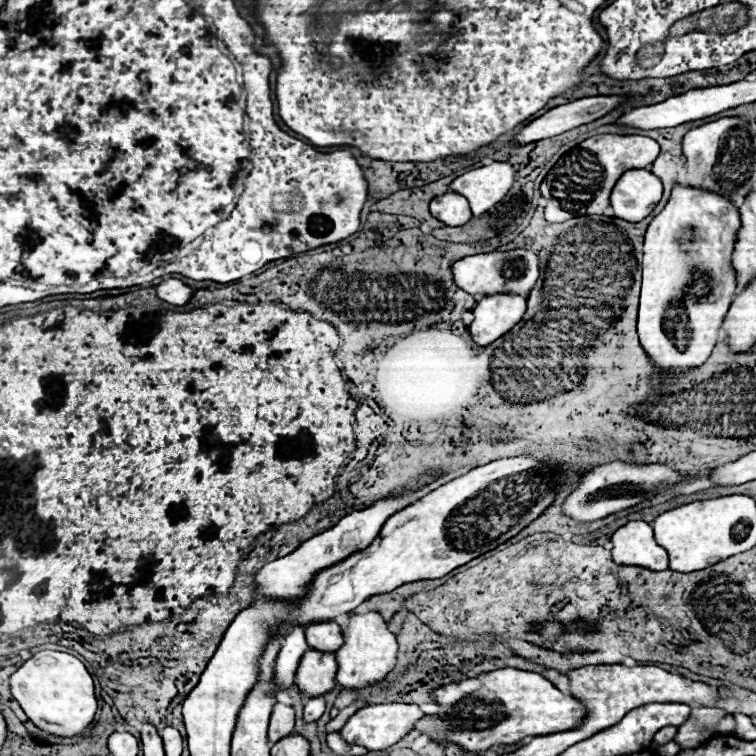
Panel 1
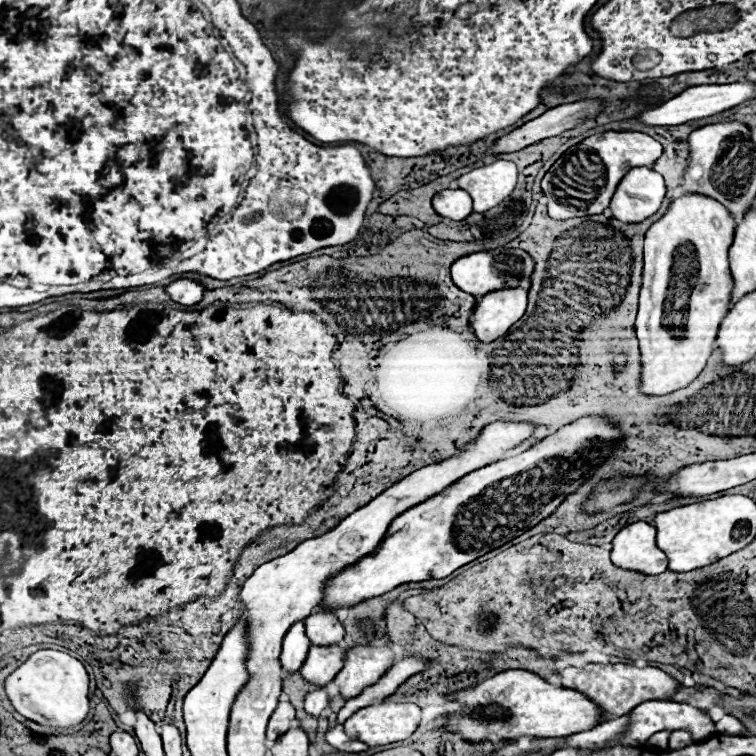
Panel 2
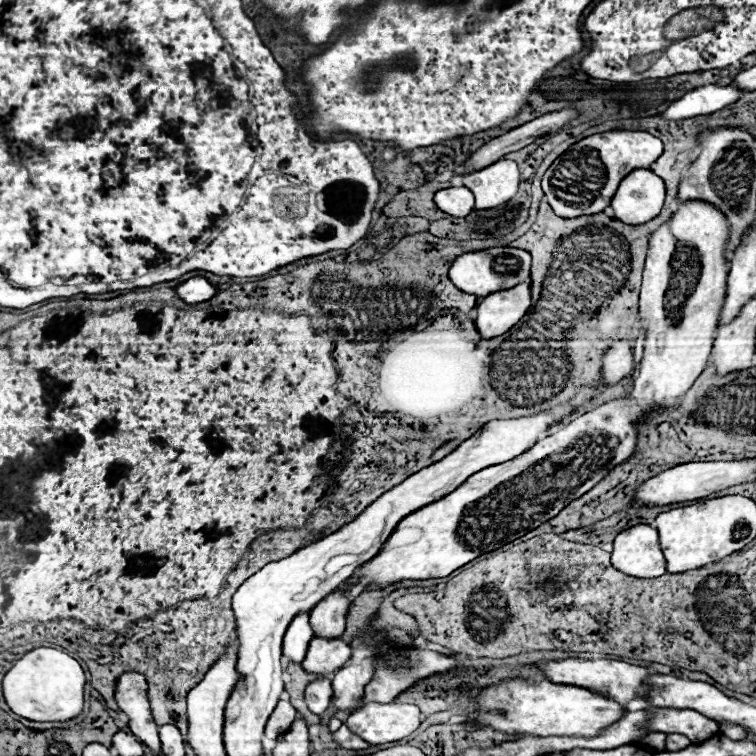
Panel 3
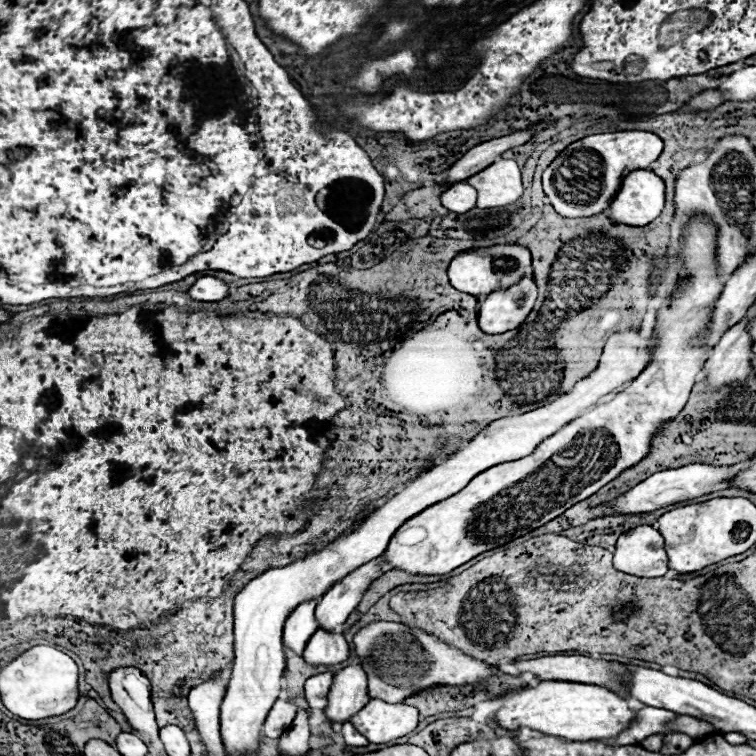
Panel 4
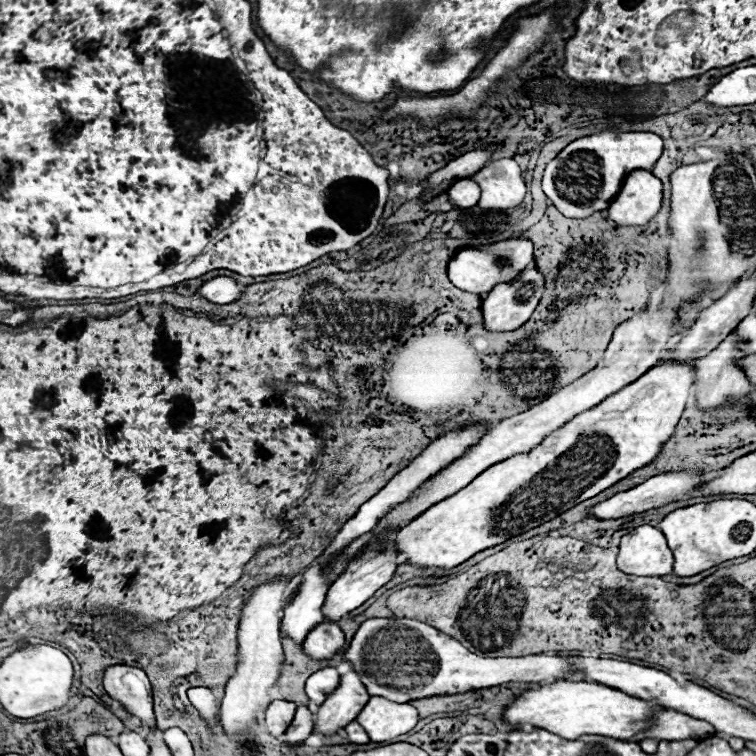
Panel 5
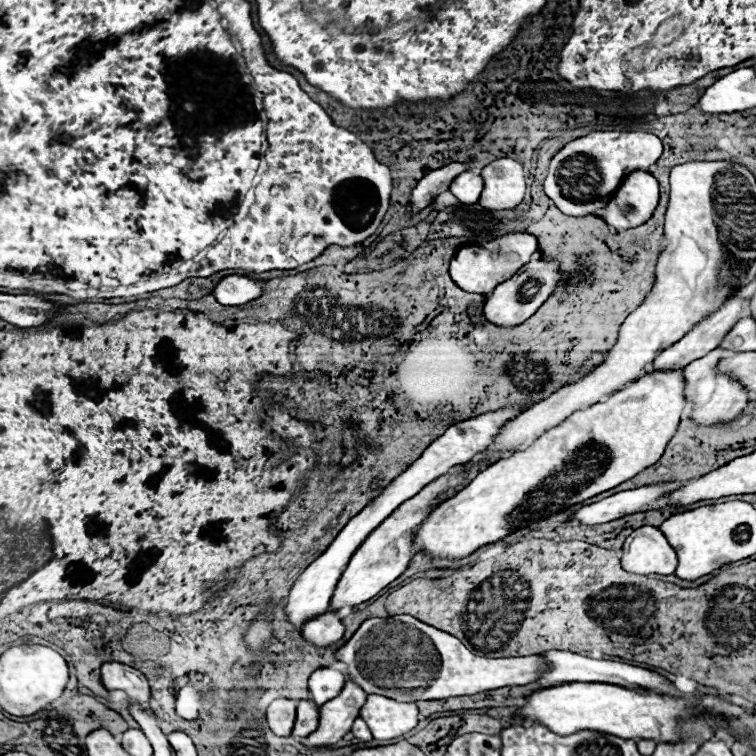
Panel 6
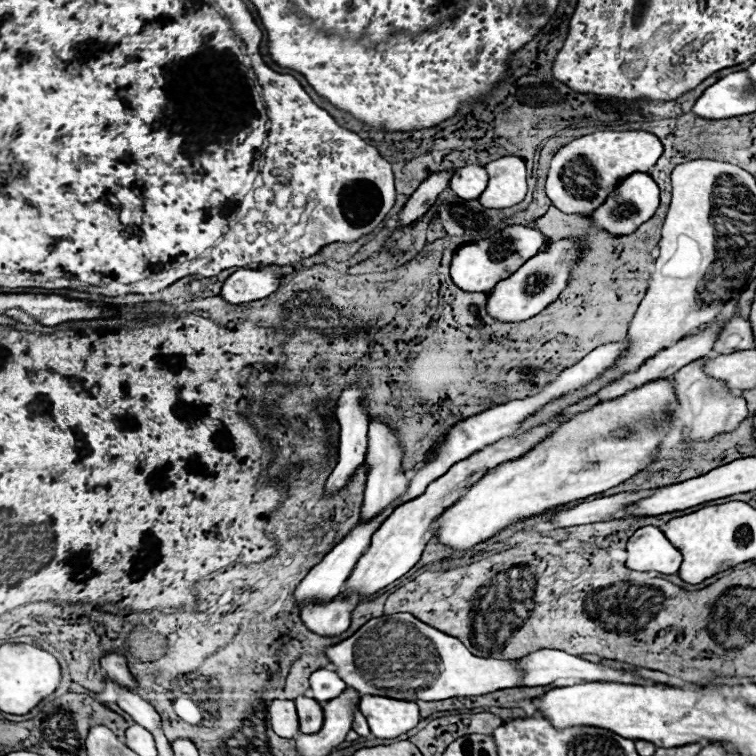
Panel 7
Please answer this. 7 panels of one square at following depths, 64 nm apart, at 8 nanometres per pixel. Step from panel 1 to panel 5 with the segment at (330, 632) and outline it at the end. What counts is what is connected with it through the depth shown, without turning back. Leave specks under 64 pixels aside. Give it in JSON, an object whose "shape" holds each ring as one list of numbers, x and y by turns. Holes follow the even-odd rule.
{"shape":[[390,538,390,544,388,548,384,548,382,552,372,552,370,556,366,554,362,560,354,560,344,576,338,576,336,582,330,584,328,588,328,594,326,594,326,600,324,600,324,606,322,606,322,616,324,620,332,620,332,622,340,622,340,618,348,616,352,610,356,610,362,602,366,602,380,586,384,586,392,576,394,576,394,570,396,566,400,564,398,562,398,552,394,550,394,538]]}

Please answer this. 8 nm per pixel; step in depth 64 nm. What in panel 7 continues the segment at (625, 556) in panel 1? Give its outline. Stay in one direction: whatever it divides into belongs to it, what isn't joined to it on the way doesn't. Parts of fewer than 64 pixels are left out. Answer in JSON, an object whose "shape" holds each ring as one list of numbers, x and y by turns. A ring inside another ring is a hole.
{"shape":[[644,526,634,532,626,546,628,558,626,568,636,572,660,572,678,574,682,564,682,554,666,540,660,528]]}

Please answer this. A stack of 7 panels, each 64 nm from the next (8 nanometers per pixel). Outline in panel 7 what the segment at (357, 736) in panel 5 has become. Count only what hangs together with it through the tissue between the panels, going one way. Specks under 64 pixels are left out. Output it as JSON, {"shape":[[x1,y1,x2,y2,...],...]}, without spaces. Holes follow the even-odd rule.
{"shape":[[356,710,354,712,354,722,352,722,352,730,356,732,356,734,360,734,362,738,370,738,370,728,368,728,368,724,366,724,366,720,364,720,364,716]]}

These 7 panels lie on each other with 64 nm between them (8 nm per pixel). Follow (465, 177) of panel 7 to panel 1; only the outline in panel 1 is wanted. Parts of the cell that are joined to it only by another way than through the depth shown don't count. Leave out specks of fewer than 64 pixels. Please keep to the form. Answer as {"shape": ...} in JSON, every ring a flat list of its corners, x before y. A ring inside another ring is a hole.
{"shape":[[446,192,442,196,436,196,430,202,430,214,440,220,444,226,460,226,460,224,468,224,468,220,472,218,468,200,460,194,454,192]]}

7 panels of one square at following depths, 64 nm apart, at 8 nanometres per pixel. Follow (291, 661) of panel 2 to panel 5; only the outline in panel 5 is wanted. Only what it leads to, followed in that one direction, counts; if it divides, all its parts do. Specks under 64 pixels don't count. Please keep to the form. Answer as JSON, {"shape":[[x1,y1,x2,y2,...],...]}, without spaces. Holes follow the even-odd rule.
{"shape":[[316,562,304,572,304,580,300,584,300,590,296,592,294,600,288,602,284,608,282,618,282,630,290,640,296,644,302,644,308,632,322,622,320,608,324,604,328,586,334,582,334,578,326,578,322,574,322,564]]}

